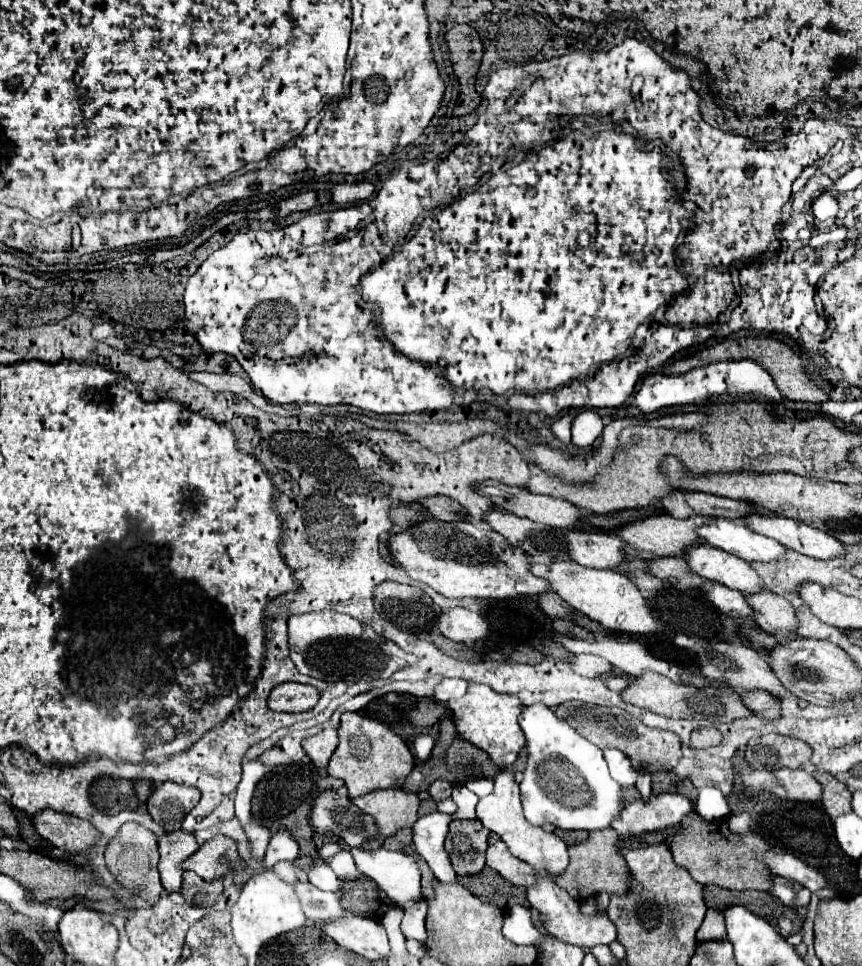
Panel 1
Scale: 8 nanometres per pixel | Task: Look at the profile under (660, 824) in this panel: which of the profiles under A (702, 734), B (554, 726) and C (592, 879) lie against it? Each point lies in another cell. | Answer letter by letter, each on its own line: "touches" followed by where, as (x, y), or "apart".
A: apart
B: touches (620, 814)
C: touches (616, 833)

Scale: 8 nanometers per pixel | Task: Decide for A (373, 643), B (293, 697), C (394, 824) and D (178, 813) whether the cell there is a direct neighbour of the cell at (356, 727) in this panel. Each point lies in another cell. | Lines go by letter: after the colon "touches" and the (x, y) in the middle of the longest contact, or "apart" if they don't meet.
A: apart
B: apart
C: touches (375, 790)
D: apart

